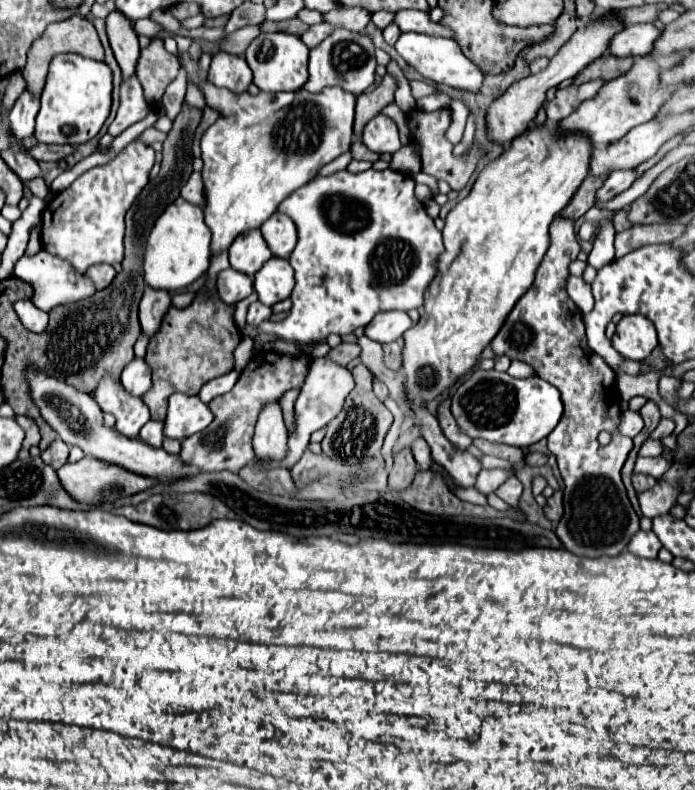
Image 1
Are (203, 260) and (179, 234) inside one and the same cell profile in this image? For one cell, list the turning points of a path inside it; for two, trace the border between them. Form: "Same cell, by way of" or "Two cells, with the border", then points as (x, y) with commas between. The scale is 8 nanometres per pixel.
Same cell, by way of (191, 247)

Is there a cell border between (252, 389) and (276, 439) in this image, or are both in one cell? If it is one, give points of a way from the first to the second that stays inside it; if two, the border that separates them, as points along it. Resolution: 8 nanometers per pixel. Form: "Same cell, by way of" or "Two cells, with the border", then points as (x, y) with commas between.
Two cells, with the border (254, 458), (253, 436), (255, 433), (255, 426), (257, 423), (258, 415), (260, 414), (262, 407), (266, 403), (272, 401), (279, 401)

